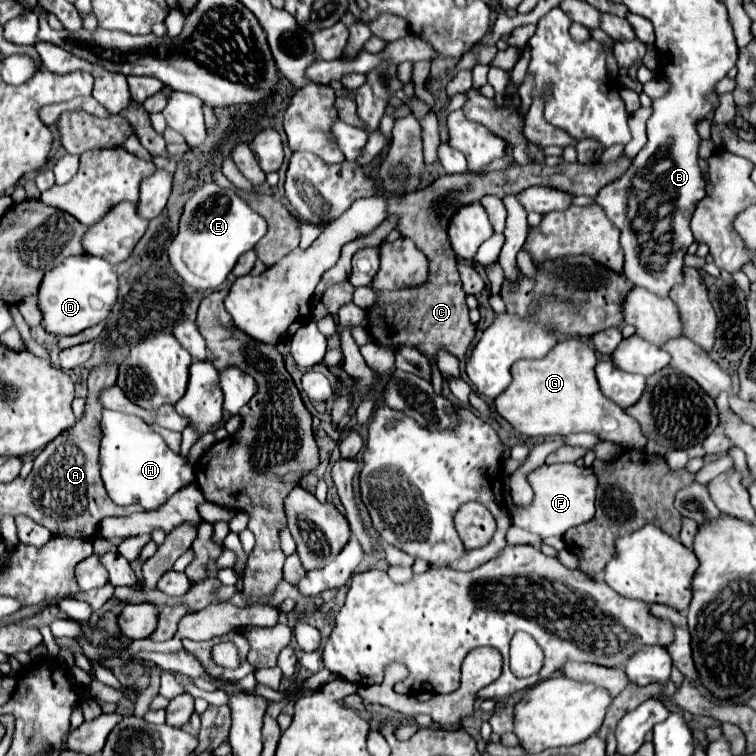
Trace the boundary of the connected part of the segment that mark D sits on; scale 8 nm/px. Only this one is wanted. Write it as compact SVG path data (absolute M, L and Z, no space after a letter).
M80 255L80 257L66 259L60 267L48 271L48 275L44 275L44 283L40 283L38 295L40 295L40 309L44 315L42 327L52 335L76 335L92 325L98 325L100 321L112 315L112 309L118 301L118 275L110 265L110 261L106 261L104 257Z

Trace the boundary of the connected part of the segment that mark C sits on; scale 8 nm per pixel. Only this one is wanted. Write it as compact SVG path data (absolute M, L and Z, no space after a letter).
M618 159L612 165L592 163L592 165L580 165L580 163L560 163L556 167L548 167L544 163L524 165L510 165L506 169L490 171L490 173L460 173L460 175L442 175L432 185L424 187L416 195L406 197L388 197L388 209L386 217L396 215L398 223L396 229L402 237L408 237L420 247L420 251L428 257L428 279L414 287L402 287L396 291L374 291L376 301L372 307L366 309L368 313L368 331L370 337L380 347L398 349L398 347L414 347L428 359L436 359L440 349L446 349L456 359L464 359L470 343L476 337L476 325L468 319L468 307L464 303L464 289L458 273L458 261L452 251L452 245L448 241L448 225L452 215L468 205L476 203L486 195L506 197L516 195L528 187L542 185L560 189L570 195L588 195L596 197L598 191L618 179L630 163L626 159Z

